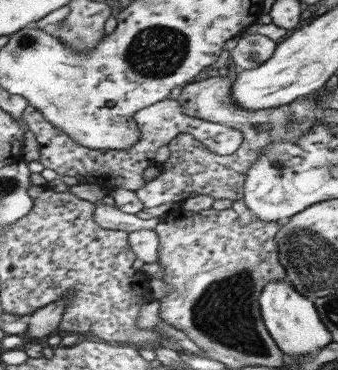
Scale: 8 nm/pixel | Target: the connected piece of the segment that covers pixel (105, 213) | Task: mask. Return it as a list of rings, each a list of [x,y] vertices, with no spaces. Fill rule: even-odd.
[[[94,203],[93,220],[103,228],[130,233],[138,229],[154,230],[160,218],[140,219],[136,214],[122,213],[112,204]]]

